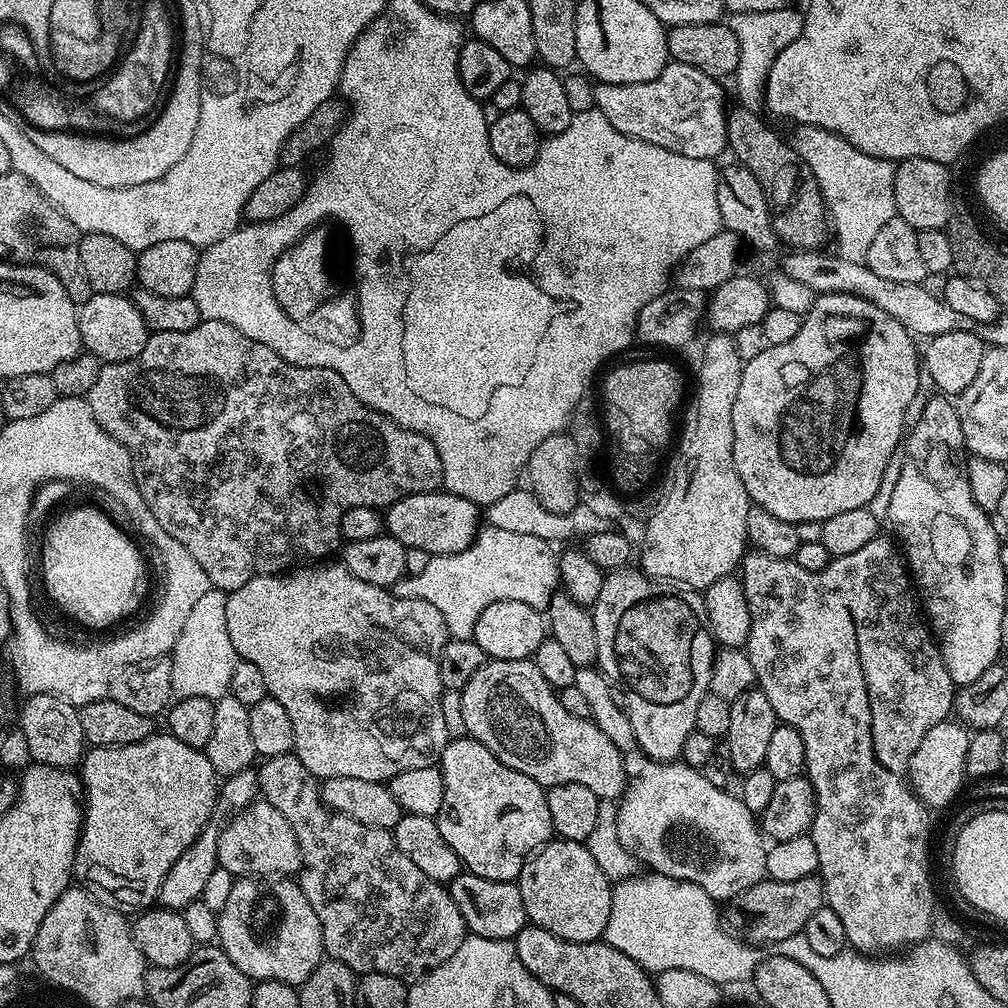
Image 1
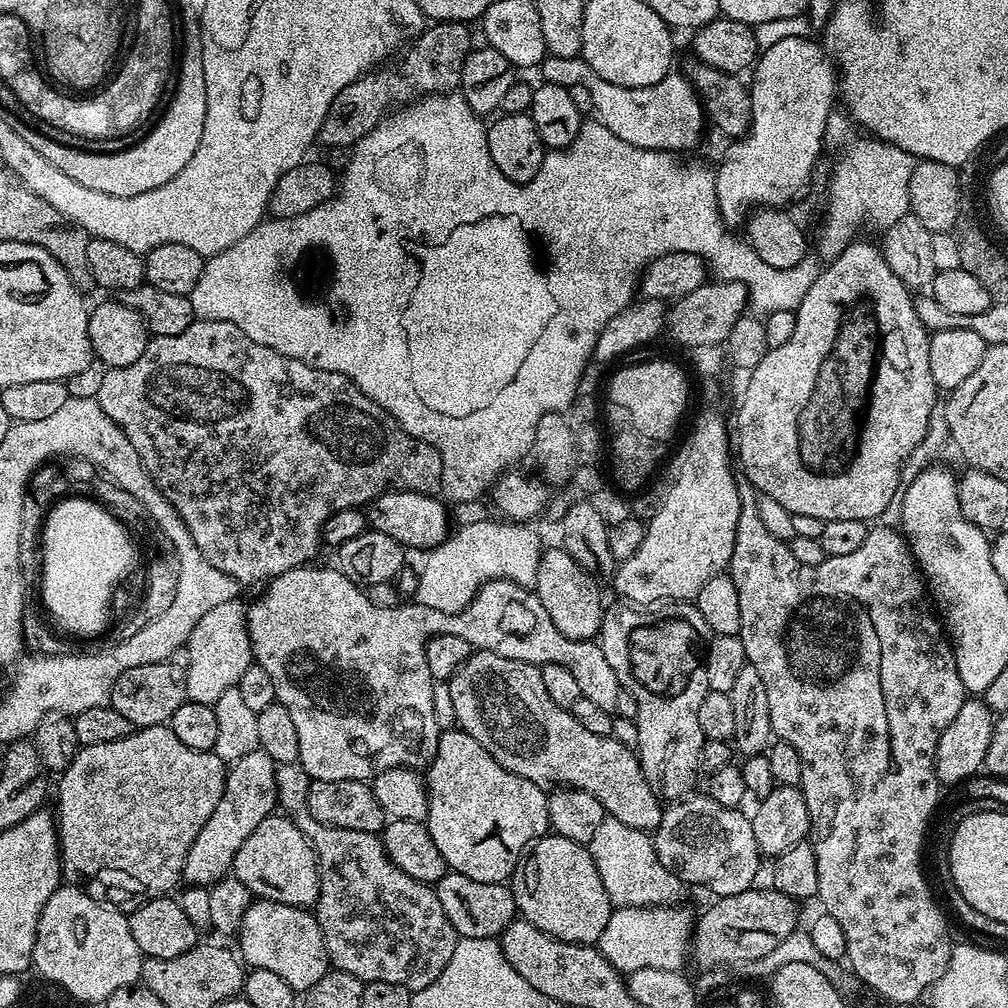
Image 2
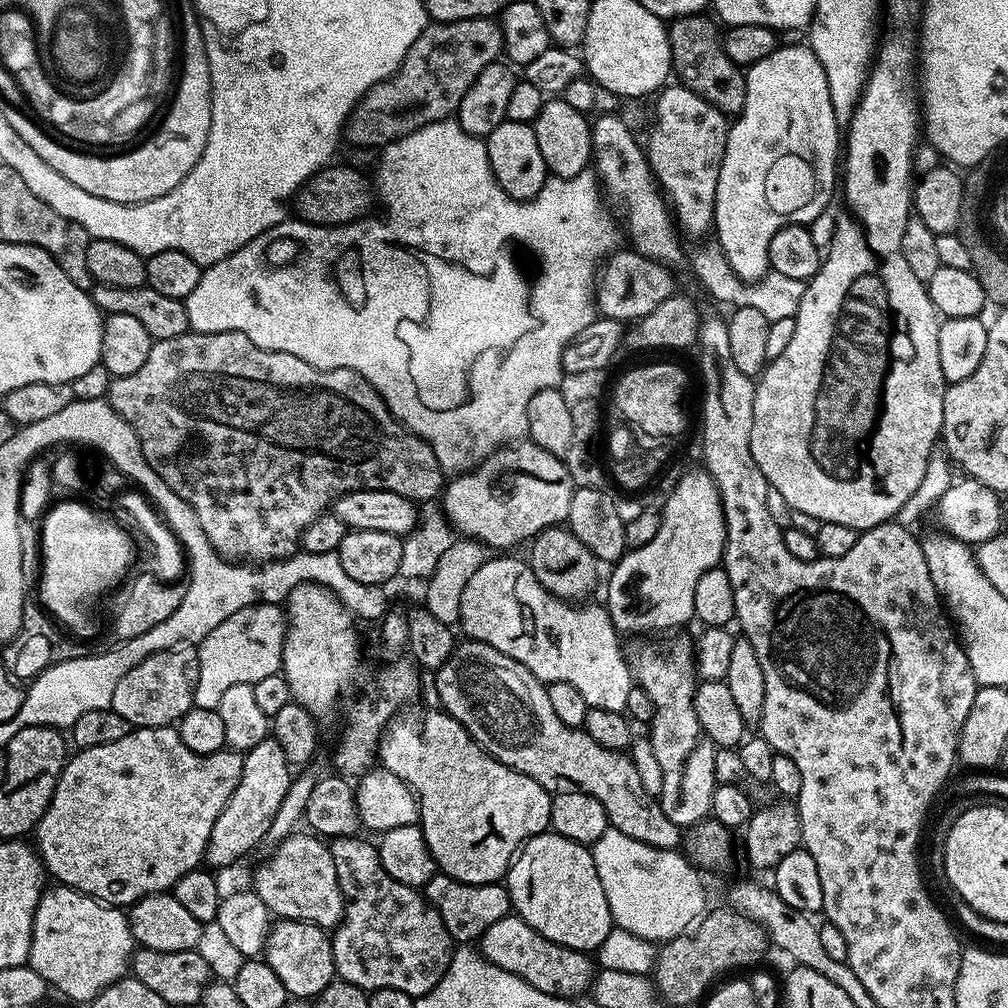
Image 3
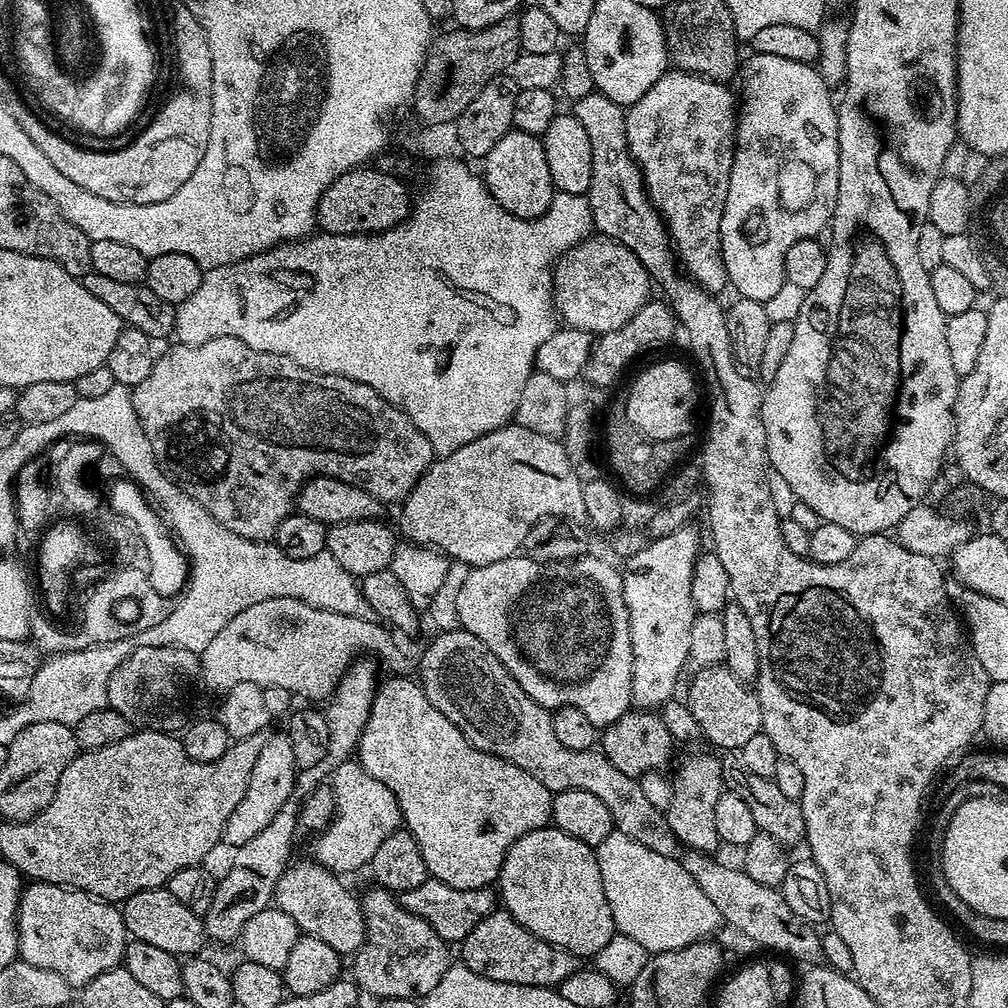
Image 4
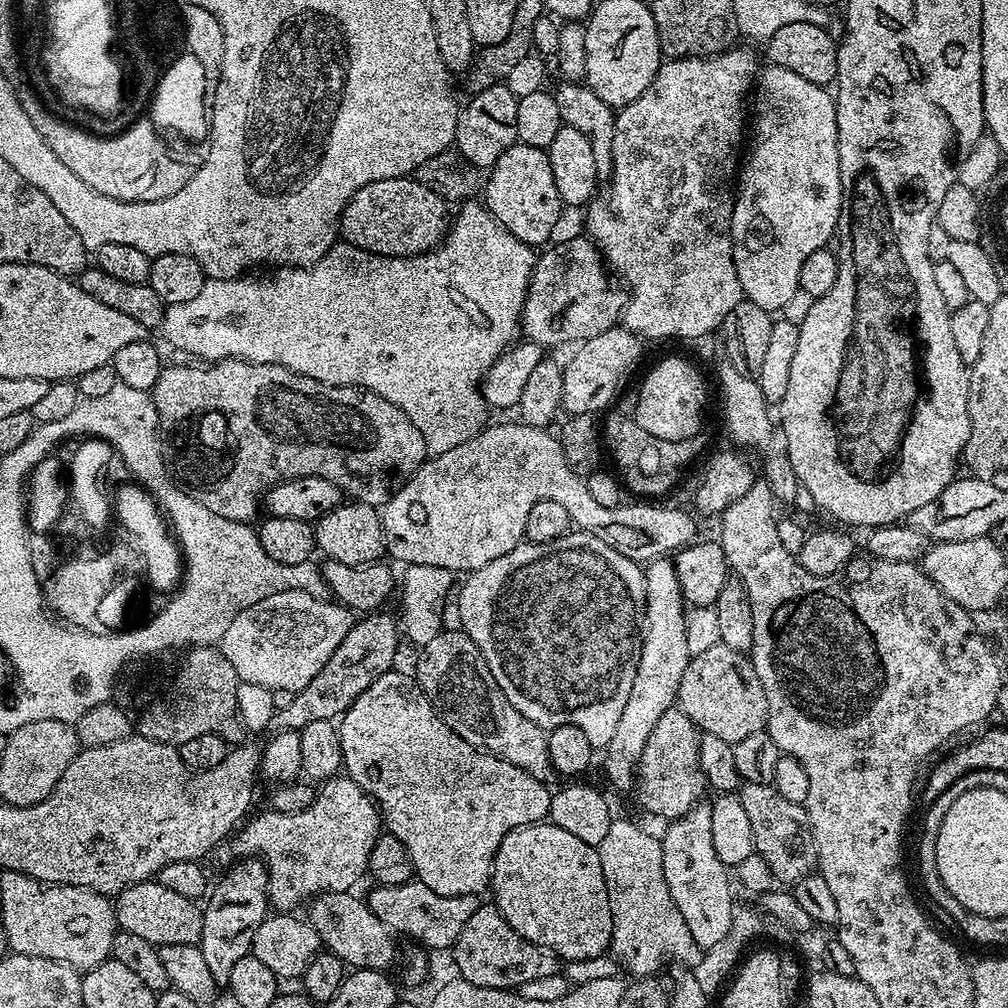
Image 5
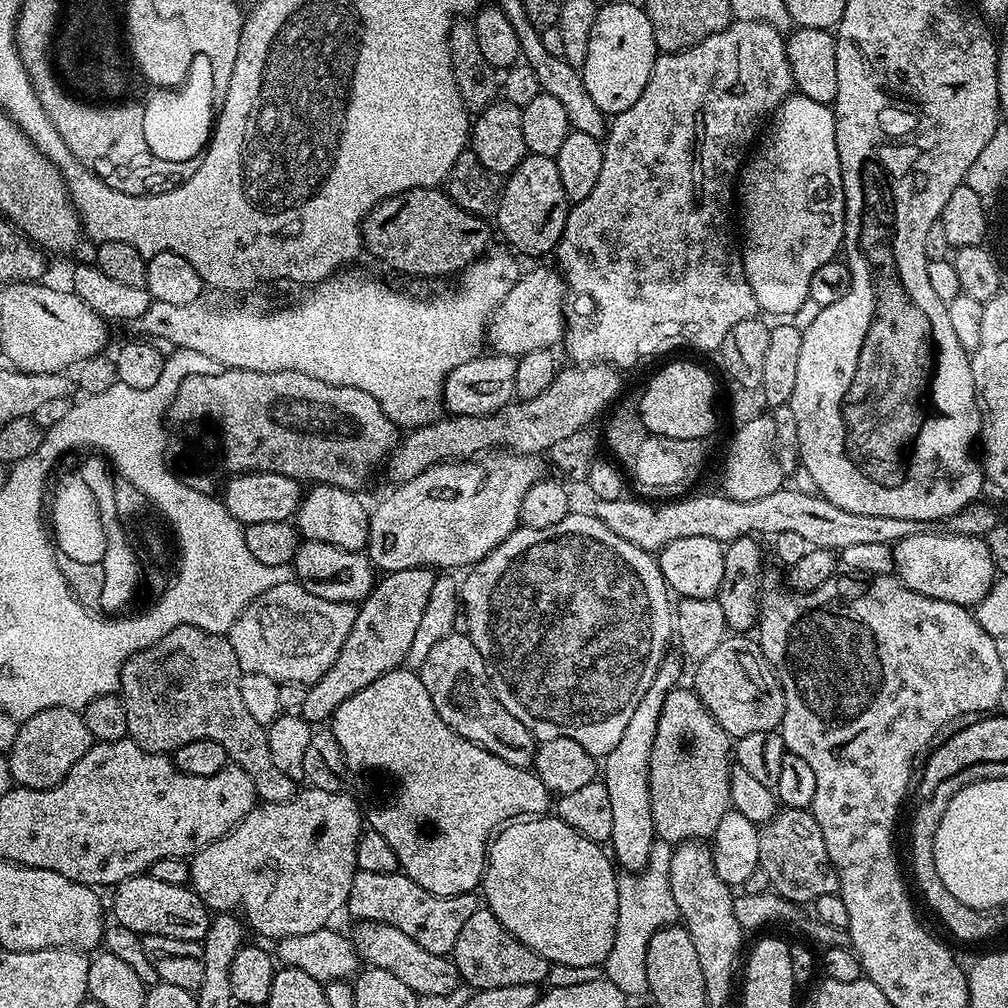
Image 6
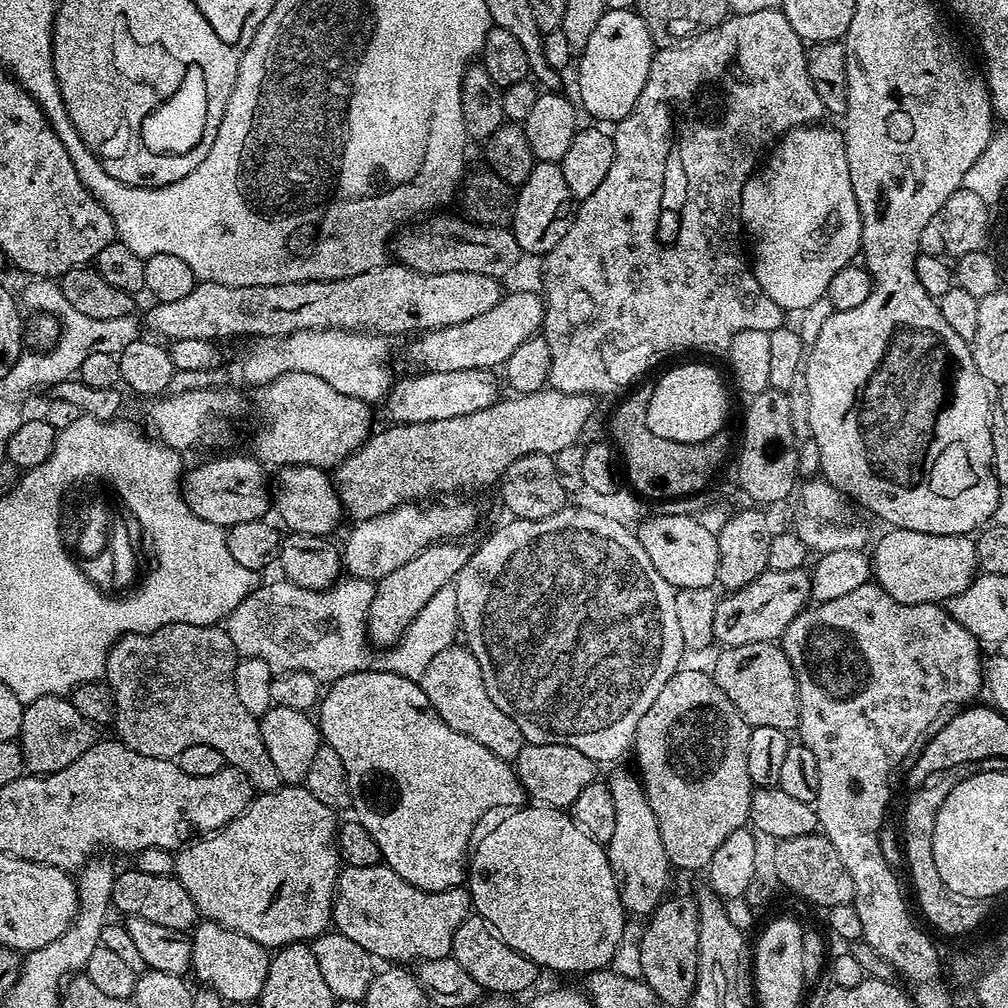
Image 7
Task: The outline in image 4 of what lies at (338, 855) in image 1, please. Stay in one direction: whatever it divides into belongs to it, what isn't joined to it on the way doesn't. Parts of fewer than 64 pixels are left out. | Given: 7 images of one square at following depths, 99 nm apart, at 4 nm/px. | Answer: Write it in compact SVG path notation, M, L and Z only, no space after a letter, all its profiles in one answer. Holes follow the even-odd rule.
M372 886L362 896L364 909L364 944L351 957L351 979L356 981L361 993L368 992L380 1000L390 998L406 998L419 1001L428 996L438 982L442 982L442 974L446 974L450 957L448 957L449 941L442 937L418 914L410 914L400 905L393 893L379 886Z

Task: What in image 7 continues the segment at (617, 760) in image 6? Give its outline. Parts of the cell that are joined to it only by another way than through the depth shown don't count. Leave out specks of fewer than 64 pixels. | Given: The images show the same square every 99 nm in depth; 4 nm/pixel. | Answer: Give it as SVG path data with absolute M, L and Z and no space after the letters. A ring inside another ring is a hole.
M616 768L606 780L610 798L614 798L614 835L606 846L610 870L616 879L620 901L625 913L641 918L651 916L652 911L665 899L664 886L668 882L670 865L662 846L662 834L658 834L658 818L650 810L650 802L644 793L639 775Z

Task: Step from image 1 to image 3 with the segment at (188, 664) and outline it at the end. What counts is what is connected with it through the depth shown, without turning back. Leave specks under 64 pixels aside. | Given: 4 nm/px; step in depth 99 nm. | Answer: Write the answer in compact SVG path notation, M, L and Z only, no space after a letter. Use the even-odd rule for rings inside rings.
M251 604L238 614L230 614L222 626L214 626L210 634L198 645L198 682L193 691L193 702L197 708L216 708L222 702L222 693L235 684L257 684L262 678L277 675L281 671L284 633L286 631L286 612L278 604Z

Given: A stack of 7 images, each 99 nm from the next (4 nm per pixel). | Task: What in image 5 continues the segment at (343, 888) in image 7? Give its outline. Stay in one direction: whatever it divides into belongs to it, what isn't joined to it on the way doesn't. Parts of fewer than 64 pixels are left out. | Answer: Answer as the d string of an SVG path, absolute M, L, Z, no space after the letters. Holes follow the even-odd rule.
M410 879L405 884L398 886L386 886L385 884L373 887L373 892L366 896L369 910L379 920L392 929L393 933L401 937L409 936L409 941L423 946L425 949L432 948L451 949L456 943L458 934L462 934L462 926L466 926L468 919L474 915L482 903L479 895L471 896L443 896L434 894L430 886L426 886L421 880Z

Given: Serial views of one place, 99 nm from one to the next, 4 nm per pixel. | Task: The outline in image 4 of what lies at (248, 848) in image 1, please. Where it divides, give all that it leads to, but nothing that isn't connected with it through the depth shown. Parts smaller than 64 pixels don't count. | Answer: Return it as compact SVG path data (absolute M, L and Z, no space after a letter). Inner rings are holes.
M309 862L309 864L289 863L288 868L278 878L278 886L274 893L275 907L285 911L297 924L299 931L305 936L322 938L326 946L330 946L335 952L341 954L355 954L364 944L364 909L361 901L352 897L352 892L343 884L341 877L320 864Z

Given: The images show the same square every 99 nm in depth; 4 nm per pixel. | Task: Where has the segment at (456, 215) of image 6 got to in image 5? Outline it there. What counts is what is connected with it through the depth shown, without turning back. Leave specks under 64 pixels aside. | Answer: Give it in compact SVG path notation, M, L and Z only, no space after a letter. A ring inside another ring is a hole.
M411 175L398 178L382 178L378 182L370 182L362 186L346 202L346 206L340 215L338 236L345 244L353 244L355 248L361 248L367 252L373 252L379 256L417 256L420 252L430 252L448 234L450 227L449 205L421 182L413 179Z

